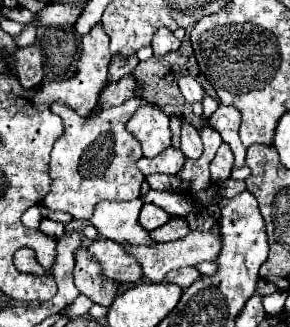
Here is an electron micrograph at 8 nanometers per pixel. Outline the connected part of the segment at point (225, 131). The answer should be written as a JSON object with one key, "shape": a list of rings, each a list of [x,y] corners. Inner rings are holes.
{"shape":[[[219,105],[219,109],[207,117],[209,127],[213,127],[215,131],[219,131],[219,135],[223,137],[225,143],[231,145],[233,153],[235,153],[235,169],[245,165],[246,148],[239,141],[239,123],[241,123],[241,113],[235,107],[227,107],[227,105]]]}

